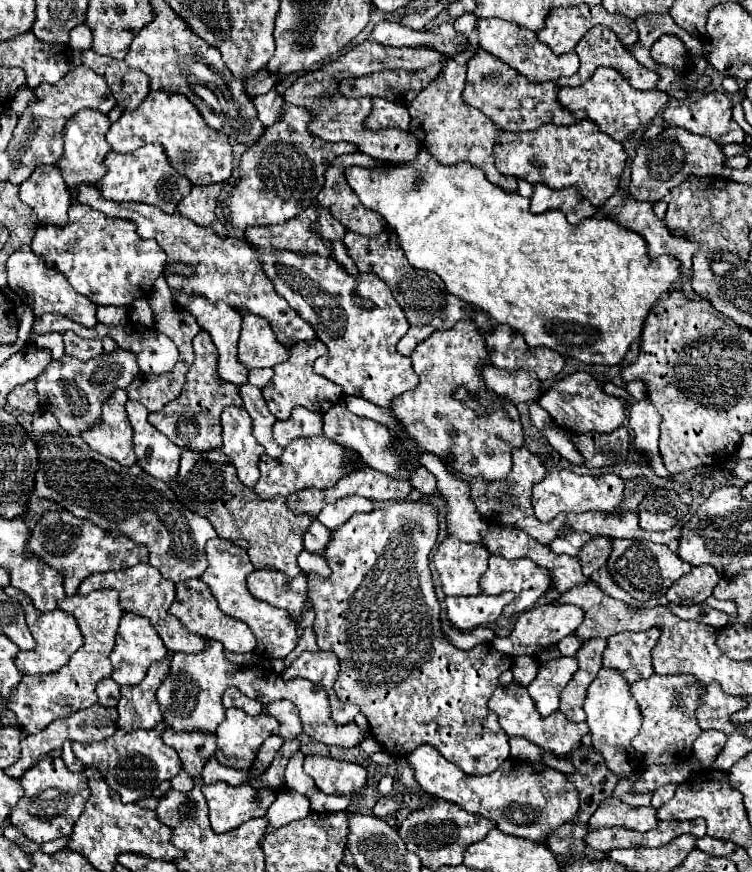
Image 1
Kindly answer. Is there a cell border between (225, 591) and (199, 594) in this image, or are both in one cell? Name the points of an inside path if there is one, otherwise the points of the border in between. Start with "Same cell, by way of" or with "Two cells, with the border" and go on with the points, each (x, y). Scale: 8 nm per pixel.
Two cells, with the border (200, 578), (211, 589), (213, 596), (217, 599), (219, 608), (227, 616), (242, 620), (251, 629), (256, 638), (254, 653)

